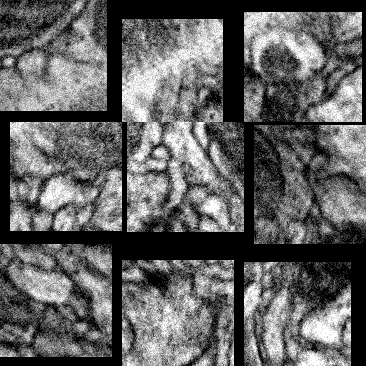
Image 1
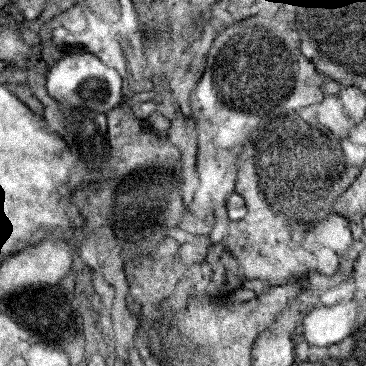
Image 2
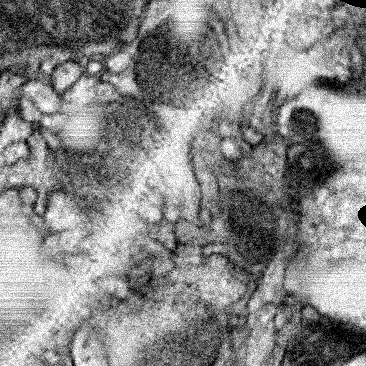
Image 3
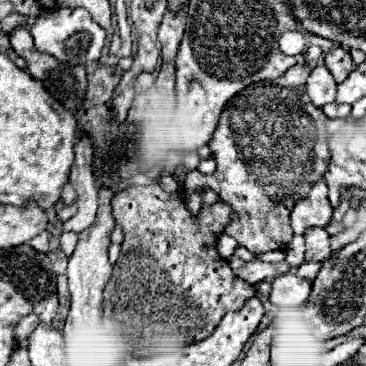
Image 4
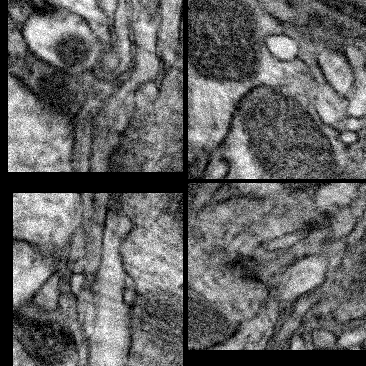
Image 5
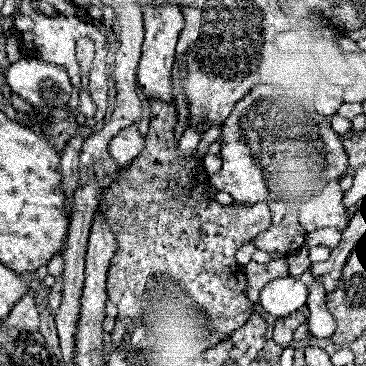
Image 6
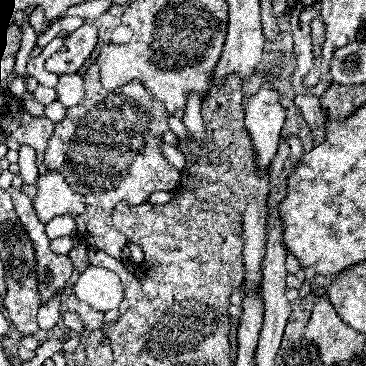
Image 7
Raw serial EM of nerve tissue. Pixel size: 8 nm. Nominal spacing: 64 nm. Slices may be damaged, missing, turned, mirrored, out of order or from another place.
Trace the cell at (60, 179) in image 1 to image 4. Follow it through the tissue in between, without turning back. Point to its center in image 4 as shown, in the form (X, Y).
(318, 211)

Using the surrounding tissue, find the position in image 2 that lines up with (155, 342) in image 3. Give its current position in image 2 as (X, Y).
(205, 338)

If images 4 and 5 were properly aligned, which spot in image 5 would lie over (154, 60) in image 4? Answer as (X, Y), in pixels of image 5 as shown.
(156, 69)

